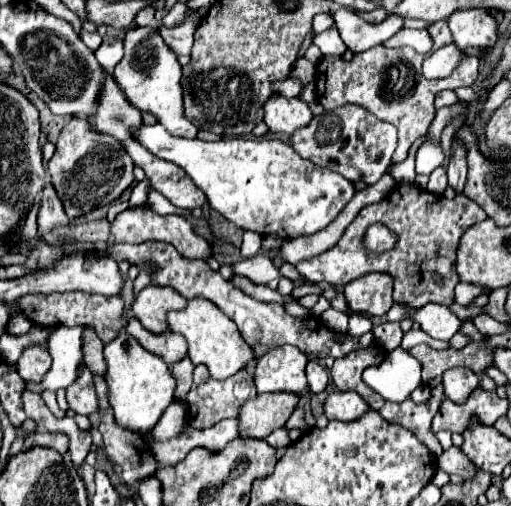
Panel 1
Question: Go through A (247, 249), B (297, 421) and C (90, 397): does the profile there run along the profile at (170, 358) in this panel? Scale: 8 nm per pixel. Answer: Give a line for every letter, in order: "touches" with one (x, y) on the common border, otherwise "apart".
A: apart
B: apart
C: apart

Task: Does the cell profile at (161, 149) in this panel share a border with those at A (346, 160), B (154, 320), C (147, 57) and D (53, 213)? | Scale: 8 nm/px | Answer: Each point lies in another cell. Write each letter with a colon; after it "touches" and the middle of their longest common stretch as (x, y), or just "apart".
A: touches (319, 165)
B: apart
C: touches (175, 135)
D: apart

